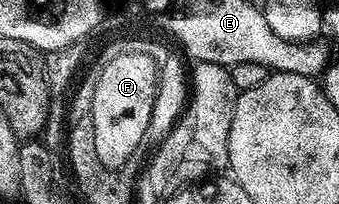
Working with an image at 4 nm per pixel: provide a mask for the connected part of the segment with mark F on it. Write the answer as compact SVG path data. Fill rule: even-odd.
M121 59L115 61L112 69L107 69L106 75L99 73L97 91L93 94L93 139L97 143L97 159L107 169L122 170L122 165L139 149L142 141L148 140L147 128L153 115L155 91L159 88L159 71L153 71L145 59Z

